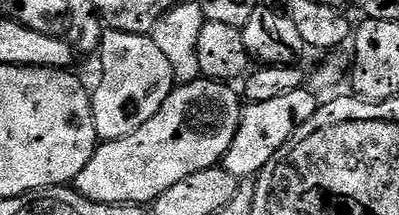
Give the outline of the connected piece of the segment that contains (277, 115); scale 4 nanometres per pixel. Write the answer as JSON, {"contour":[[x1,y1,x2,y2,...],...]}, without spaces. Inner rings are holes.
{"contour":[[300,87,277,99,249,103,244,109,243,120,235,134,234,142,222,163,223,169,241,180,259,175,273,156,288,141,291,141,297,126,304,123,317,111,320,102,315,97,317,98,317,95,311,89]]}

